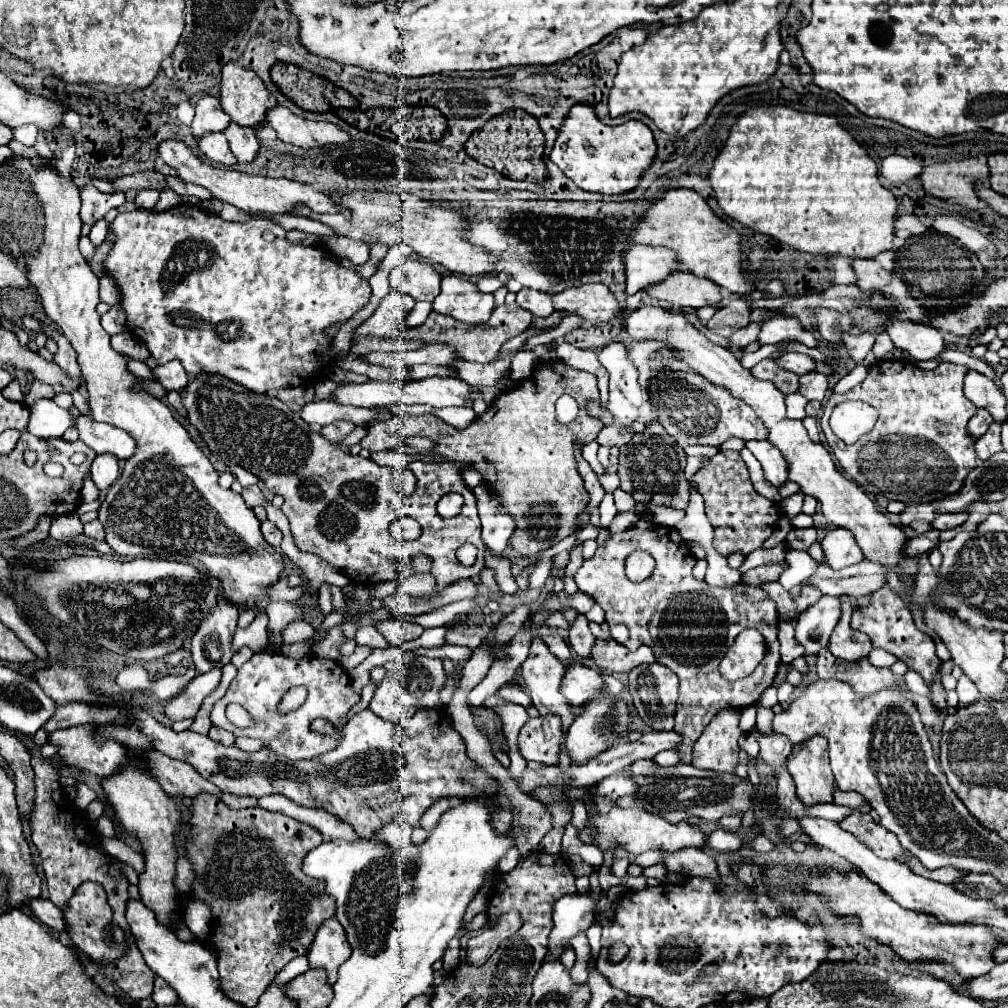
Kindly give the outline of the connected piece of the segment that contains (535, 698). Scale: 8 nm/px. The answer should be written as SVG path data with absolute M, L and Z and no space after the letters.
M532 637L530 653L528 653L526 661L522 663L522 679L524 679L524 683L526 683L528 691L530 691L532 703L538 707L538 711L540 713L556 713L556 715L560 715L562 717L562 729L566 731L566 727L574 719L574 713L570 711L570 703L566 703L566 699L562 699L562 695L558 691L562 675L564 675L564 661L560 661L550 651L550 647L546 645L546 641L542 637Z

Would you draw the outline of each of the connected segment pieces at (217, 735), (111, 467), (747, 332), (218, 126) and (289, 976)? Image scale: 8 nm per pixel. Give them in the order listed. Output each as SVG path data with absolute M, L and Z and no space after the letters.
M210 727L208 737L214 739L214 741L218 741L218 743L222 743L222 745L234 745L234 735L228 733L228 731L224 731L224 729L220 729L220 727Z
M98 455L92 463L92 481L96 483L96 487L100 491L108 489L116 477L118 477L118 459L114 459L114 455Z
M752 321L750 325L742 327L740 331L736 331L732 337L730 337L730 351L736 353L738 349L754 343L758 339L758 333L760 333L760 327L762 327L764 321Z
M204 95L196 103L196 117L192 121L192 135L200 137L208 131L224 131L230 123L230 115L224 113L220 101L212 95Z
M296 957L296 959L292 959L278 975L276 975L276 979L274 979L274 983L278 983L278 985L284 985L284 983L290 983L294 977L298 977L298 975L302 975L302 973L306 973L310 969L310 965L308 965L308 959L306 957Z

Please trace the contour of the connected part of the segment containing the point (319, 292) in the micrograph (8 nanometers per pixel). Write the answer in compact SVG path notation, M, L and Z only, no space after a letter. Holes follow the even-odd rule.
M182 203L174 209L156 213L156 215L152 215L144 209L118 213L116 219L108 225L108 233L114 235L114 241L112 241L110 253L106 255L102 271L116 283L118 291L122 293L120 305L126 311L128 331L136 339L146 343L152 357L160 365L164 365L172 359L178 359L182 363L182 367L186 369L186 373L192 377L198 375L200 369L204 369L208 373L226 375L228 379L234 379L234 381L242 383L244 387L250 387L252 391L258 391L258 393L264 393L270 389L280 389L280 387L296 387L304 381L310 381L314 369L326 366L326 351L328 351L330 339L326 335L322 335L322 331L332 323L340 323L340 321L354 317L354 313L360 311L370 301L370 295L372 295L368 281L362 279L354 269L342 267L340 261L336 259L336 255L330 255L322 247L316 247L316 245L306 247L306 245L290 243L286 239L286 229L282 229L278 223L272 223L268 219L250 219L246 223L232 223L232 221L224 221L218 215L212 215L198 207ZM176 273L186 273L186 275L176 283Z

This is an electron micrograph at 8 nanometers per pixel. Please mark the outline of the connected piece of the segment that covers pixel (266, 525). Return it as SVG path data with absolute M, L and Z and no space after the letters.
M264 521L262 523L262 535L264 535L264 539L270 543L270 545L274 545L274 547L280 547L280 541L282 541L282 533L280 533L280 529L272 523L272 521Z

